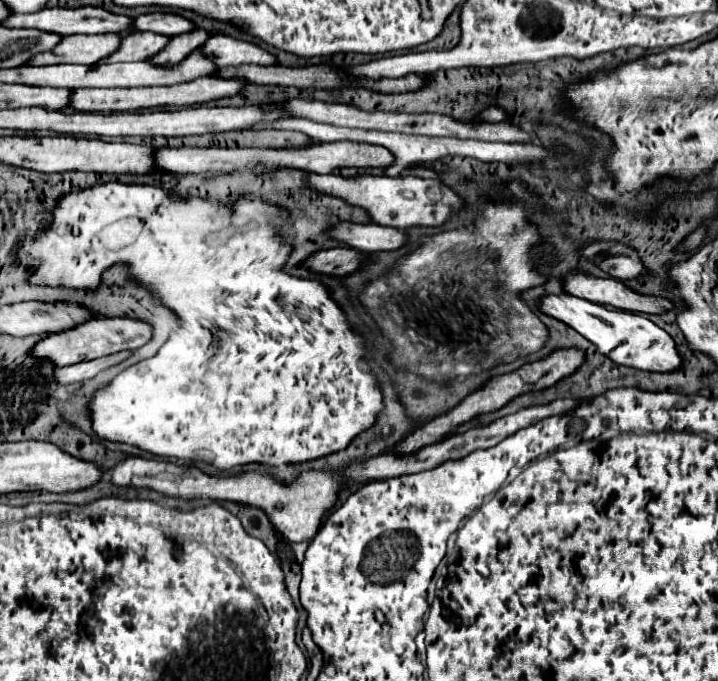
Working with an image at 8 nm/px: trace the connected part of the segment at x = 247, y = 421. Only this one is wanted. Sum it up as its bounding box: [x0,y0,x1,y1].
[16,182,384,472]

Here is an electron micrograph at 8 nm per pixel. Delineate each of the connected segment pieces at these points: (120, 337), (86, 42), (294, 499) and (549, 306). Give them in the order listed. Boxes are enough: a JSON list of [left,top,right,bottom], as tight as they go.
[[32,318,152,368],[28,34,120,66],[112,458,342,542],[538,292,682,372]]

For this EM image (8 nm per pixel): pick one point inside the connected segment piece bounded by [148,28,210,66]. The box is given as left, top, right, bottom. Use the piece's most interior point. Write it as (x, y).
(178, 47)

